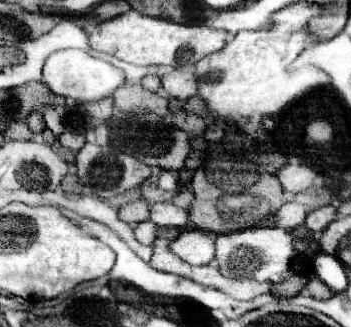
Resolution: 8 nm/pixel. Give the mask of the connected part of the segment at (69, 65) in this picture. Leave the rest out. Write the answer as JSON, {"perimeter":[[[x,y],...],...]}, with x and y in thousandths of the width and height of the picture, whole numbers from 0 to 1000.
{"perimeter":[[[179,150],[179,156],[151,162],[128,187],[128,199],[123,199],[123,248],[134,254],[134,266],[157,291],[202,297],[219,315],[242,315],[242,309],[288,309],[293,297],[316,297],[328,284],[328,272],[339,272],[362,248],[362,235],[339,205],[316,199],[311,187],[276,180],[276,174],[254,168],[248,156]]]}

